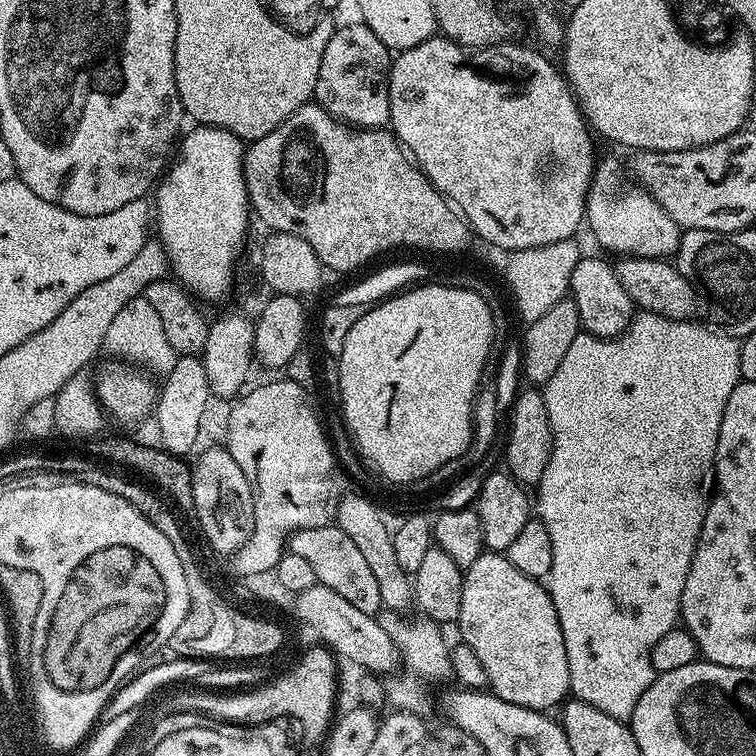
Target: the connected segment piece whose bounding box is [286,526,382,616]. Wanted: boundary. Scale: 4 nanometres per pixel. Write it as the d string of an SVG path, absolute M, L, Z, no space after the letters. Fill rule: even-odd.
M335 526L311 529L312 548L304 546L304 536L303 531L291 533L286 544L287 551L296 552L301 558L306 558L306 562L310 562L310 566L314 566L314 574L319 583L342 594L342 598L346 598L346 602L354 602L354 606L358 606L358 610L376 616L382 608L378 581L374 578L374 570L370 570L370 565L366 562L362 550L358 550L358 546L354 546L354 541Z

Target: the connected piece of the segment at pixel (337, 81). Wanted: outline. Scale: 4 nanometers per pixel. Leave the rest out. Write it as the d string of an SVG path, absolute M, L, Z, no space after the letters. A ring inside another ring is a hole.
M362 22L348 24L345 28L337 27L332 33L326 50L322 50L322 66L318 66L318 82L314 93L315 103L321 104L327 112L357 130L362 128L384 128L390 121L390 90L388 75L392 69L393 53Z

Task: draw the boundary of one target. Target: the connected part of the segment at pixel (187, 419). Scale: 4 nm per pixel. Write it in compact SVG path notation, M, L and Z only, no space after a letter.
M181 356L163 377L164 384L158 390L154 409L154 421L158 428L159 445L176 456L189 455L200 436L200 426L212 395L206 379L205 366L197 356Z

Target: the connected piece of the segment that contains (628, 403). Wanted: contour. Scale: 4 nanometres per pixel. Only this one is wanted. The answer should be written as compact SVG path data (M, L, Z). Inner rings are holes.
M641 311L633 315L627 330L615 338L578 335L574 338L574 349L584 348L584 364L566 362L558 366L558 370L554 370L554 378L550 378L550 382L542 388L546 414L552 427L552 453L535 489L536 496L534 492L534 512L550 533L550 546L554 546L554 562L546 577L546 587L552 595L554 608L558 610L562 642L566 642L566 662L570 662L570 692L575 699L590 702L590 706L602 710L602 714L610 714L623 721L631 717L634 706L638 706L638 698L646 694L658 675L652 669L654 642L658 642L658 638L662 638L662 634L666 634L671 628L677 627L680 620L686 574L690 574L690 562L694 558L694 550L698 546L698 538L704 525L706 495L704 496L700 487L707 476L709 479L716 463L718 434L726 402L730 402L734 386L742 383L740 340L711 327L703 328L700 324L692 323L691 319L675 320L669 316L660 316L657 312Z

